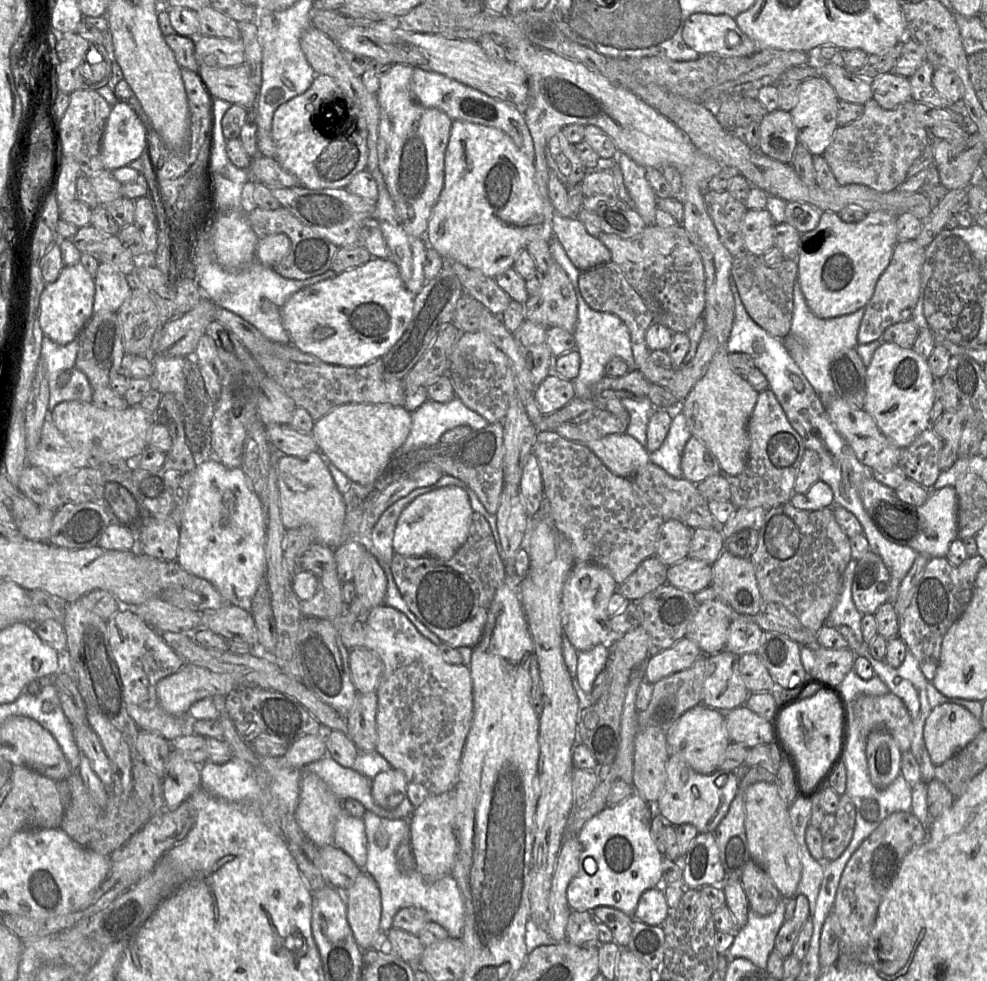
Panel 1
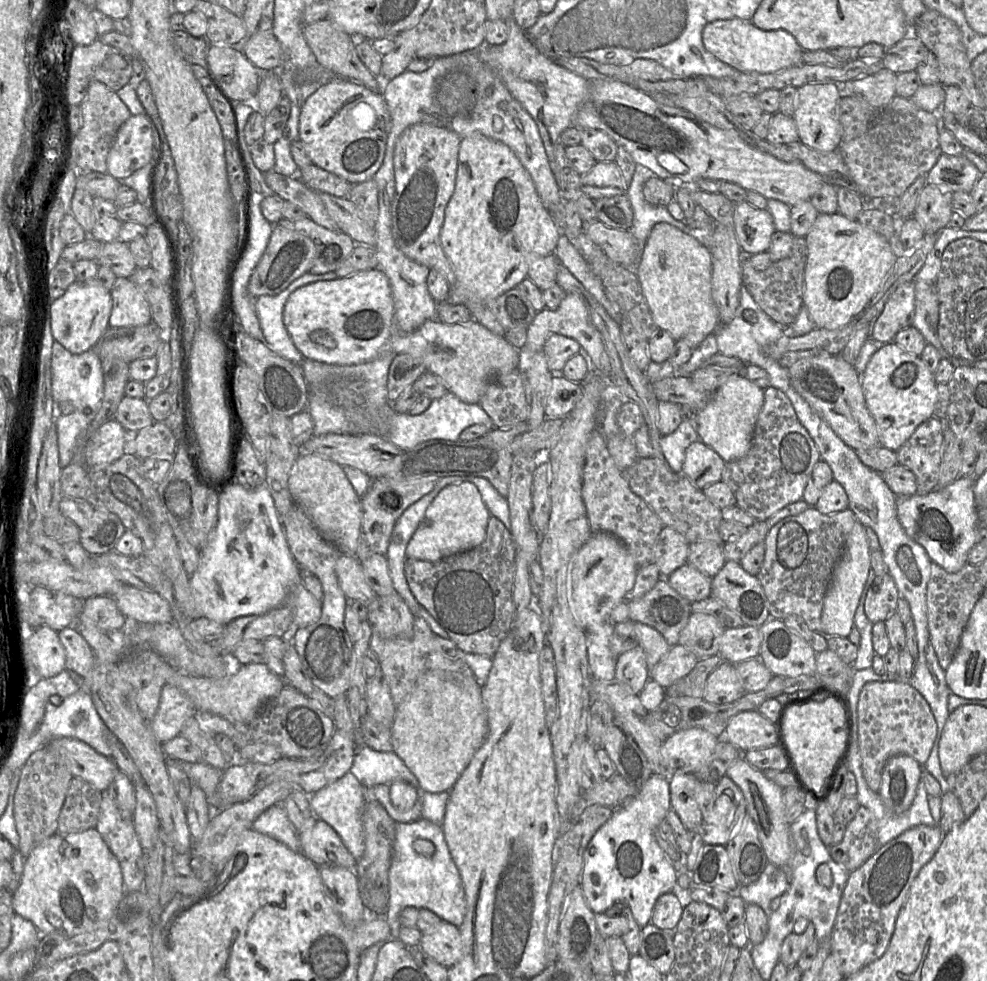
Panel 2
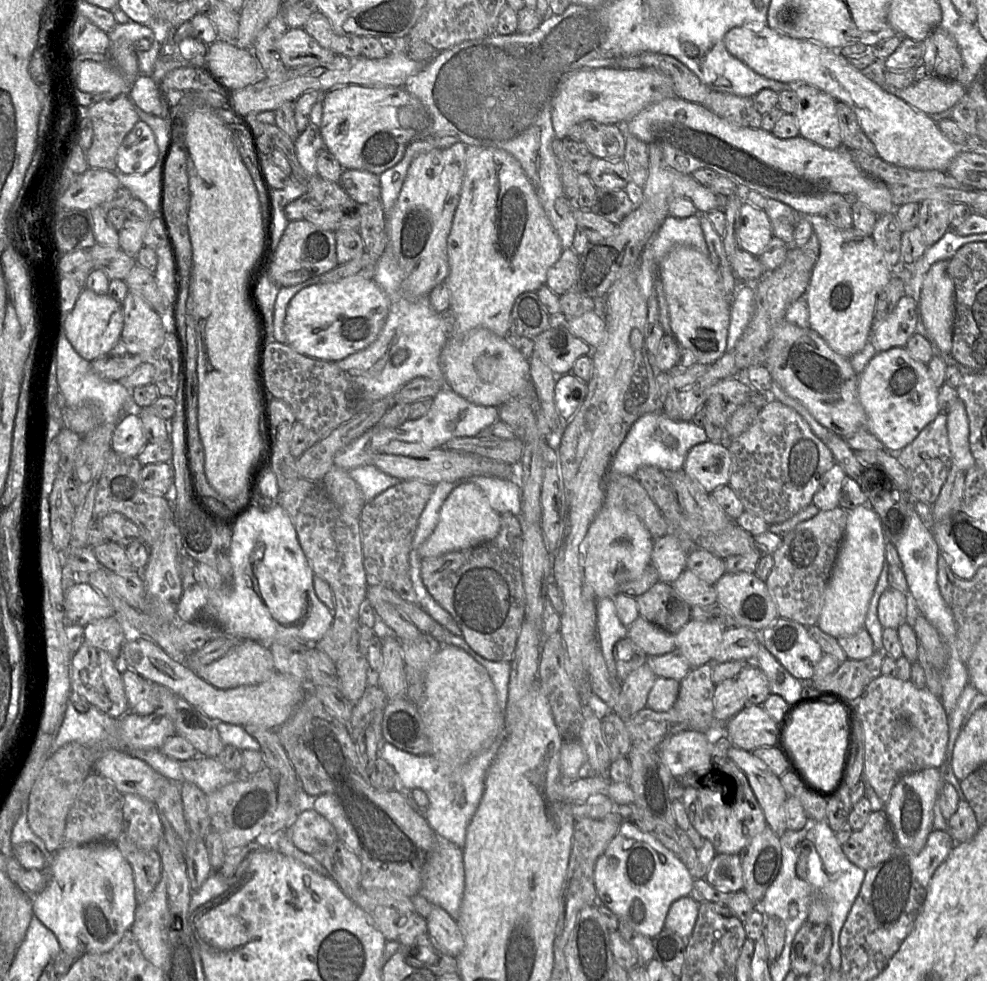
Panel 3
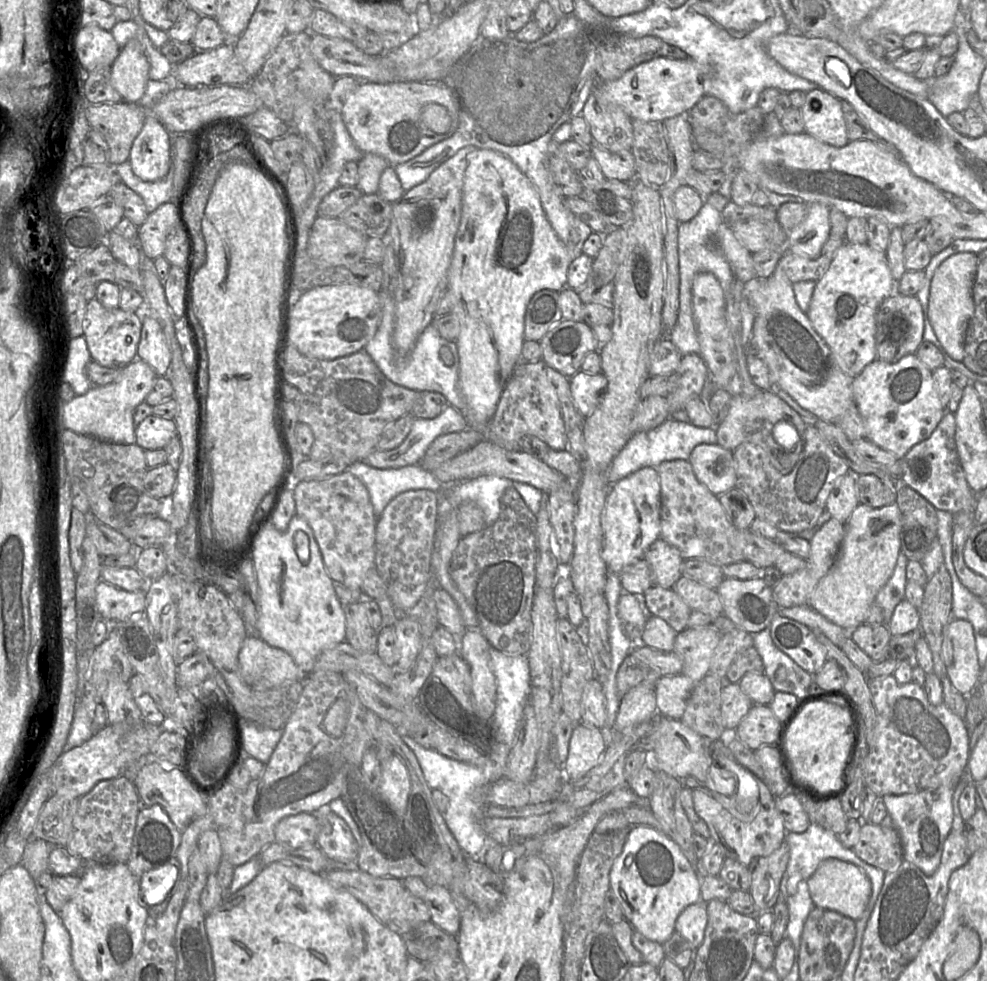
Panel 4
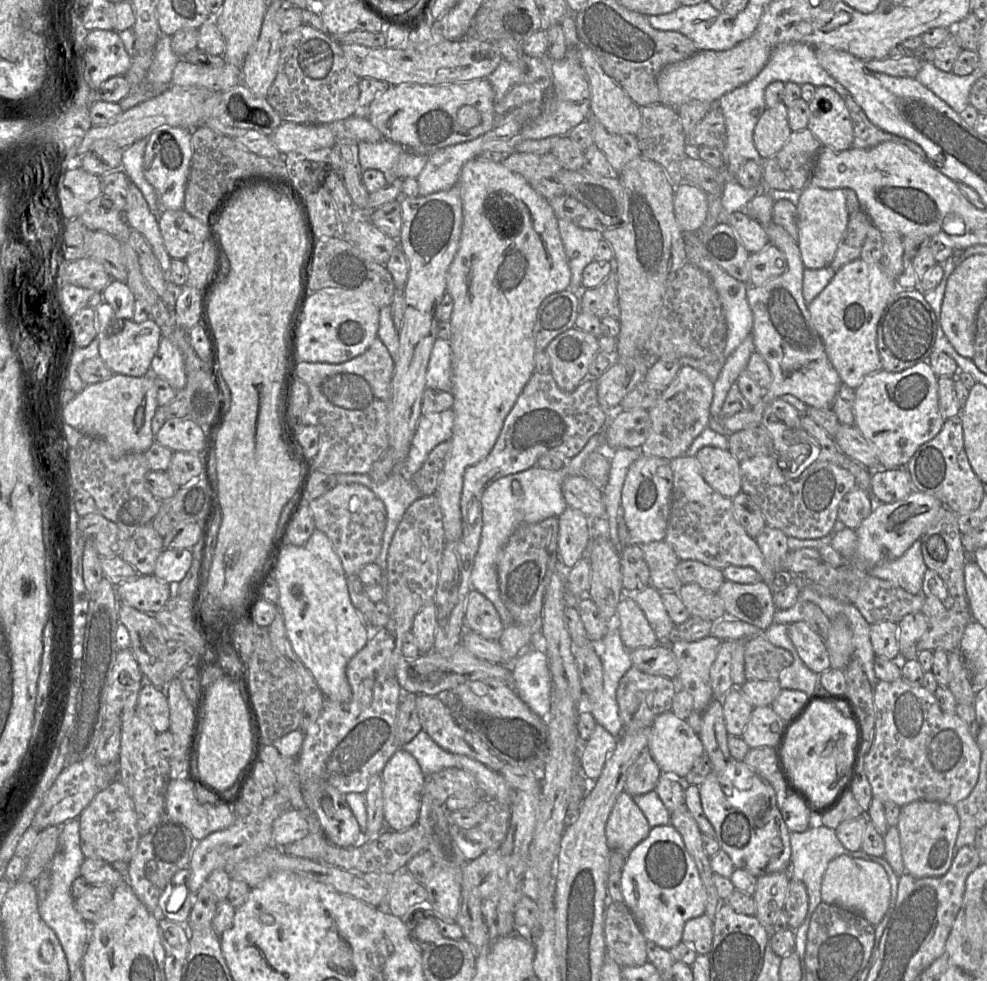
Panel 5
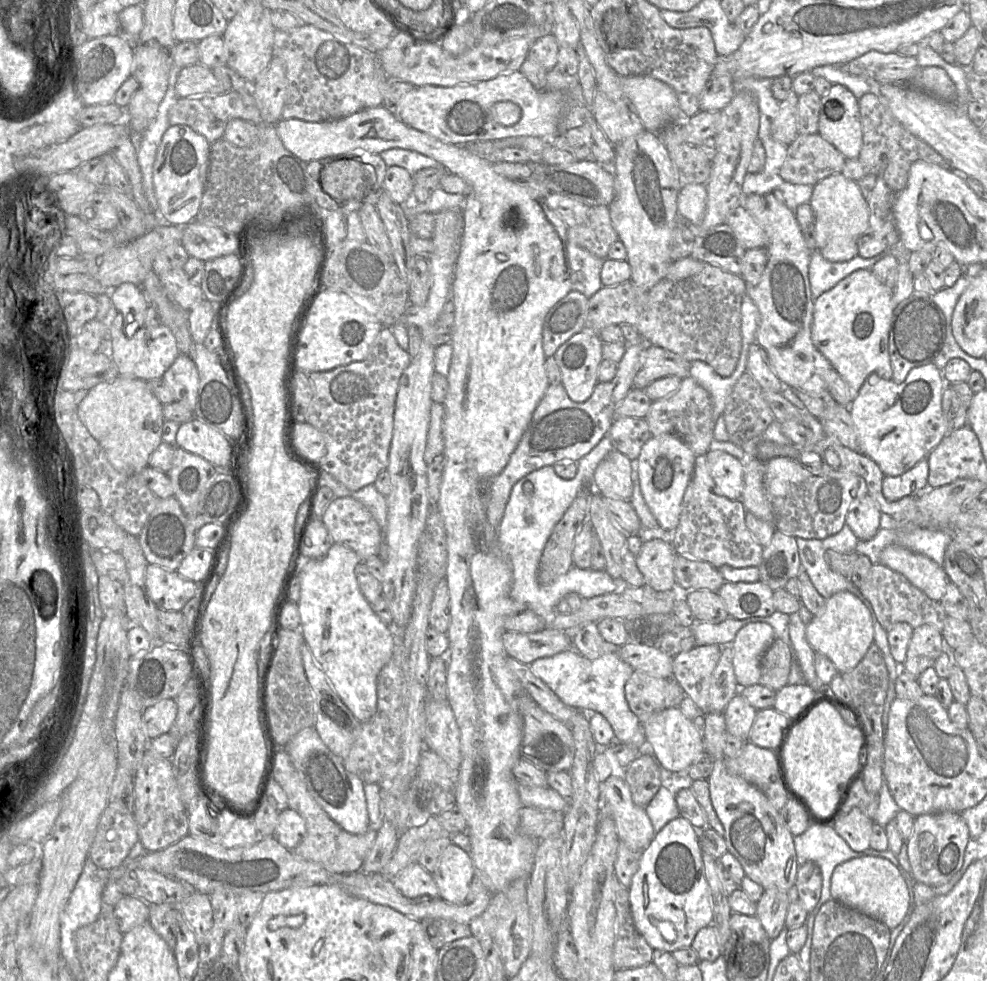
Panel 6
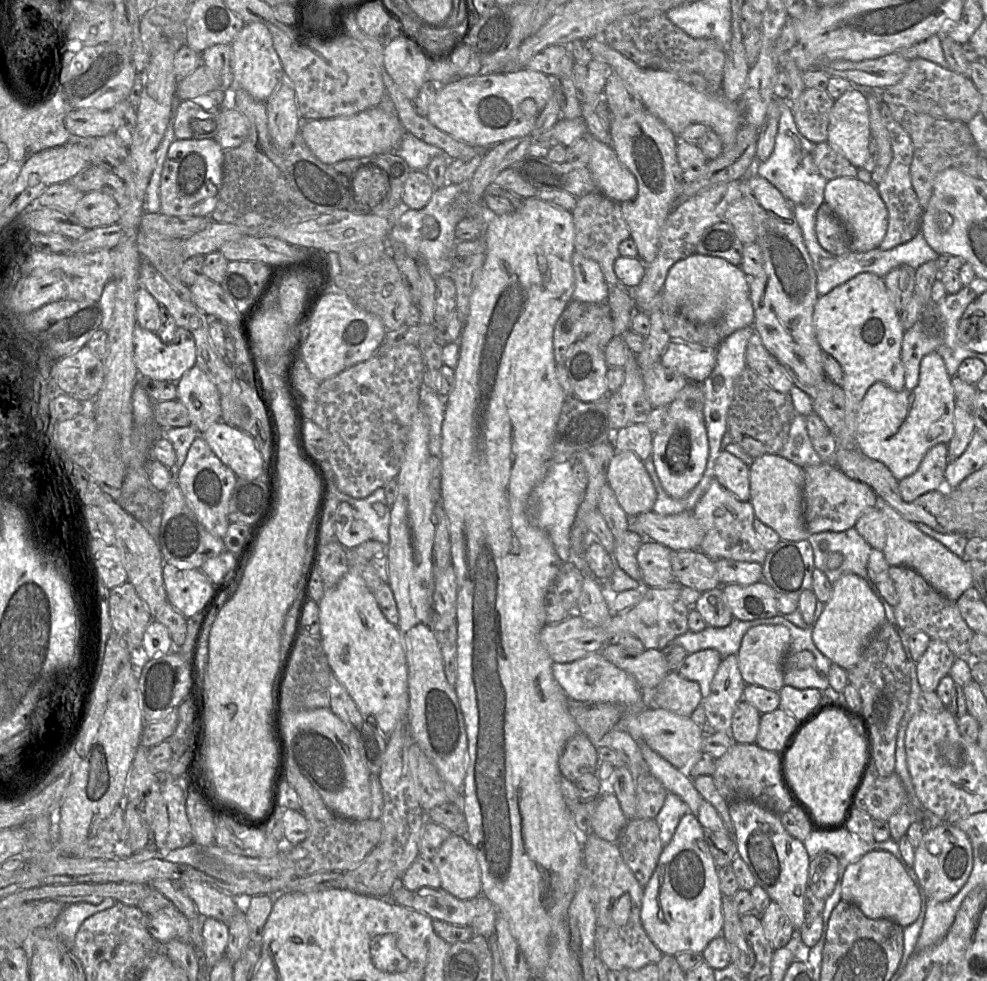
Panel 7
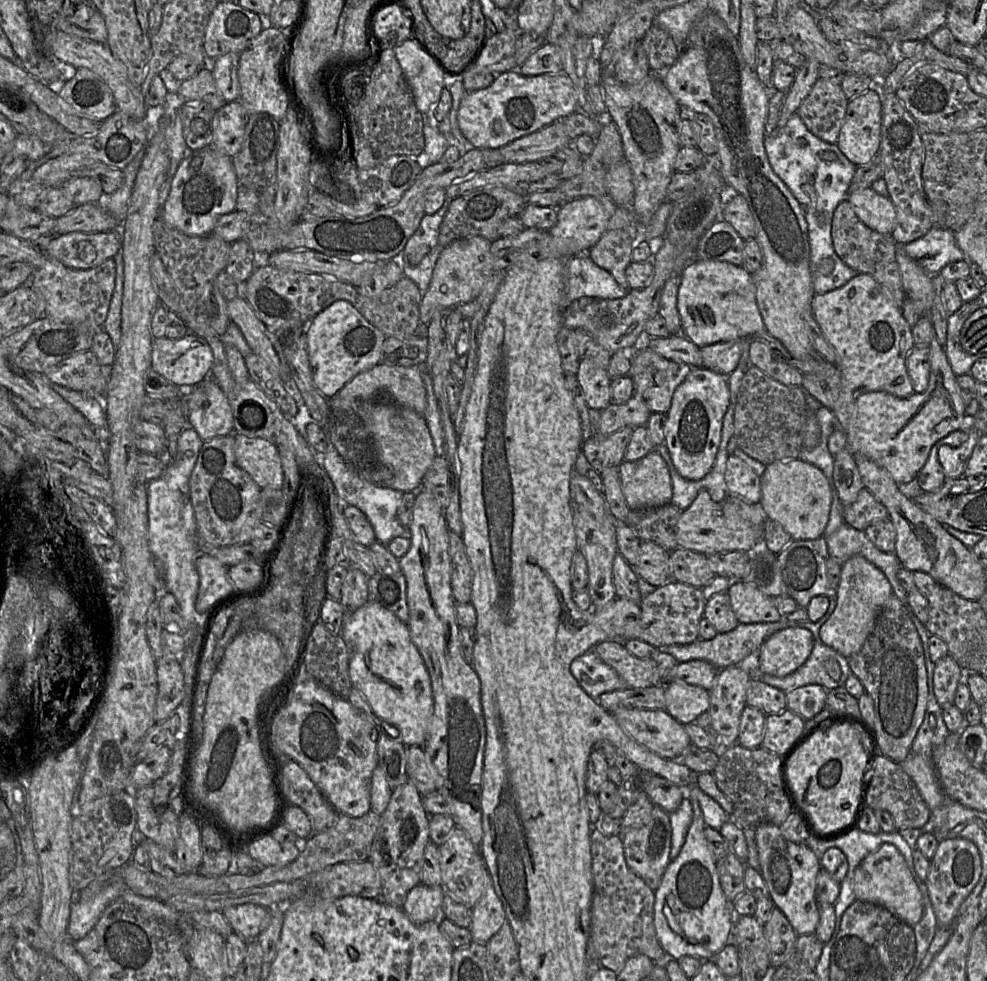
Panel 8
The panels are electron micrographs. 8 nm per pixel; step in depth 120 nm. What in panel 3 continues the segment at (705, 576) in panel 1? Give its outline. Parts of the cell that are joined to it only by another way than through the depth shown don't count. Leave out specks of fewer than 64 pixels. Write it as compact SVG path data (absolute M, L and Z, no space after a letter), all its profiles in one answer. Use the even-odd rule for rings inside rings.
M685 569L672 586L689 606L709 606L717 603L714 586L700 579L689 569Z

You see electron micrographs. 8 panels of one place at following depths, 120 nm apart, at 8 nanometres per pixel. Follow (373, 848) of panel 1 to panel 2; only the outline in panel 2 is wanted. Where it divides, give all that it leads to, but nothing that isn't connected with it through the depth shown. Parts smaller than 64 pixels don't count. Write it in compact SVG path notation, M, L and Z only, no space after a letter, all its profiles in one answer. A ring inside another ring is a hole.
M420 818L409 823L397 823L391 864L389 868L389 901L384 918L390 930L390 939L397 939L399 914L406 907L428 909L441 920L459 927L465 917L466 900L463 882L459 870L452 859L443 830L440 825ZM418 839L429 841L434 850L429 854L416 852L414 842Z

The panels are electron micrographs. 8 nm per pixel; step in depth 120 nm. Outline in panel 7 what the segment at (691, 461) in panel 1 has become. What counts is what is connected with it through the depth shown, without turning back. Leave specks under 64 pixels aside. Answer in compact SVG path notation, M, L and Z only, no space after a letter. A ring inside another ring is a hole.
M722 450L715 461L714 475L738 500L750 500L750 470L742 460Z

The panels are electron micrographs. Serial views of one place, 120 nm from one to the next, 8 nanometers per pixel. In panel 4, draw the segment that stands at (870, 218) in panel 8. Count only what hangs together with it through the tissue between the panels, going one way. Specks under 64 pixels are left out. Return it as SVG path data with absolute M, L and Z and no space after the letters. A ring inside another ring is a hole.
M820 203L807 204L803 220L788 233L789 251L807 259L816 259L830 233L830 208Z

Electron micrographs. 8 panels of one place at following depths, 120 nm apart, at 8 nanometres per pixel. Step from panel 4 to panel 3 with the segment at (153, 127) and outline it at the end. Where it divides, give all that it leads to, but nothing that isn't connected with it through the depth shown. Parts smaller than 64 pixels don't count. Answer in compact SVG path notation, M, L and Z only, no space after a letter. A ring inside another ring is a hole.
M139 120L118 148L117 170L140 175L153 168L159 158L159 149L152 129Z

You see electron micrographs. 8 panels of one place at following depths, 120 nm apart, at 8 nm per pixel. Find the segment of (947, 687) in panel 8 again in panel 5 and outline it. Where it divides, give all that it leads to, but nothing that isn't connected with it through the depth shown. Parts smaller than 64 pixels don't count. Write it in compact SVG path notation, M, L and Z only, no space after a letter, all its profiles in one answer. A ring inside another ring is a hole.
M921 612L910 613L898 622L898 642L902 660L917 658L917 643L926 634L929 626L929 620Z

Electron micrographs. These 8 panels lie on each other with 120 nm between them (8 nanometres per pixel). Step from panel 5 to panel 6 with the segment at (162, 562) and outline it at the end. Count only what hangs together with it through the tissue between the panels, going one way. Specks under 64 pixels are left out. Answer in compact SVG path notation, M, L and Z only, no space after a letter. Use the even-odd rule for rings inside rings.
M195 547L183 559L176 571L186 579L194 582L205 582L218 563L220 551L216 548Z

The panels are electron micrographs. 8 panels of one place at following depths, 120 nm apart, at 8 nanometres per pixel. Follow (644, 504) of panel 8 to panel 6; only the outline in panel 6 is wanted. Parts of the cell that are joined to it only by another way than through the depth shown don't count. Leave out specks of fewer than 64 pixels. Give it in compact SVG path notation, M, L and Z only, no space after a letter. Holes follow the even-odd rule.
M613 449L595 469L592 484L603 497L630 501L633 494L632 471L633 462Z

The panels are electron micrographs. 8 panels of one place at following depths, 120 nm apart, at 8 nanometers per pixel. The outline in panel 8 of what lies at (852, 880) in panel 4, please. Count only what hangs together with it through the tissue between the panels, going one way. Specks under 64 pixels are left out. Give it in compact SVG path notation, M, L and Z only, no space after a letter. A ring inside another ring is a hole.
M882 845L858 864L853 876L853 892L856 900L883 907L911 927L922 918L924 906L921 891L903 856L894 845Z

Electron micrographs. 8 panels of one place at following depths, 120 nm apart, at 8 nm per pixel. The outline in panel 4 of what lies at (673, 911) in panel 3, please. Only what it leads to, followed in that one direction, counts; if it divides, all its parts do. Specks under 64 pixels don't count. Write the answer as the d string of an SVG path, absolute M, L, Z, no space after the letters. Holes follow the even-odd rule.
M702 900L689 905L680 913L675 923L675 931L694 949L697 949L704 939L708 919L706 905Z

